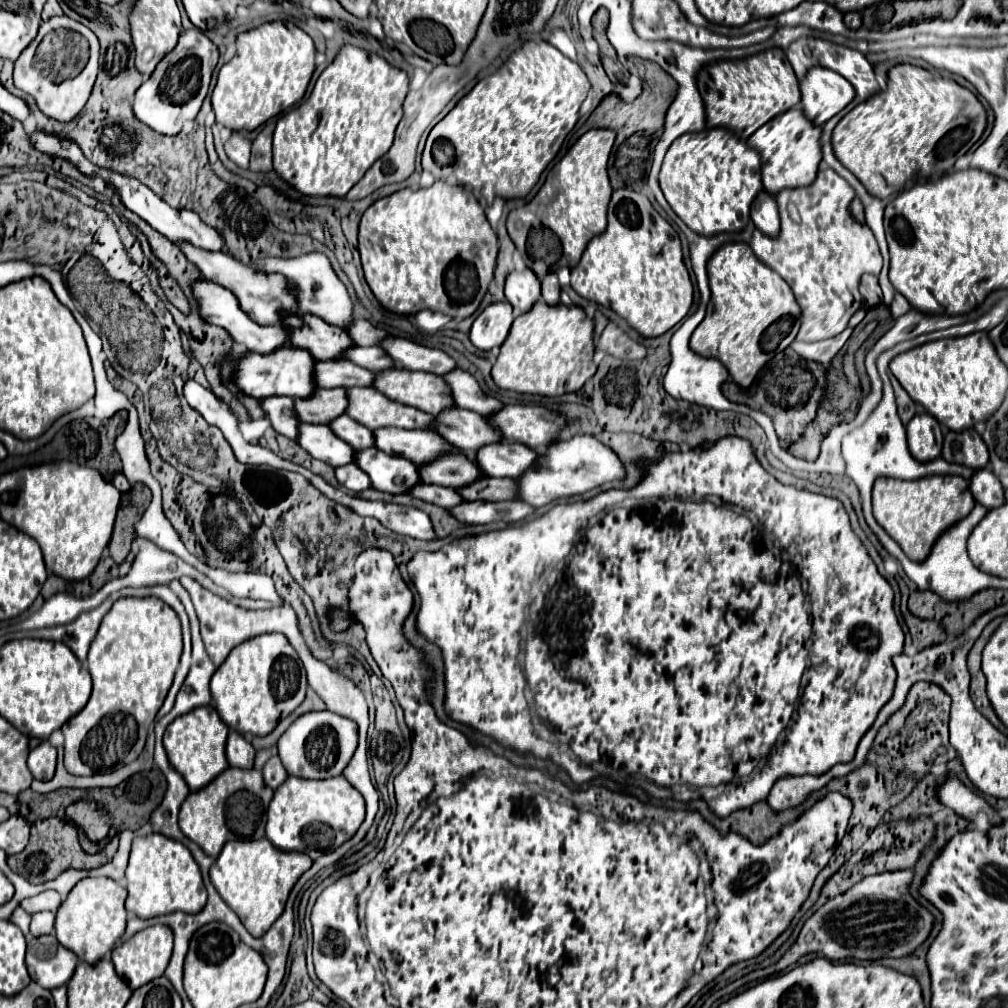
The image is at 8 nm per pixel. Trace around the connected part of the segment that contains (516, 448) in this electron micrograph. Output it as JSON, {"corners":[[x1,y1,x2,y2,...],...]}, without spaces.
{"corners":[[491,442,477,450,475,464,479,466,485,476,497,476,497,478,517,478,523,474,525,468,533,466,537,460,537,454,515,442]]}

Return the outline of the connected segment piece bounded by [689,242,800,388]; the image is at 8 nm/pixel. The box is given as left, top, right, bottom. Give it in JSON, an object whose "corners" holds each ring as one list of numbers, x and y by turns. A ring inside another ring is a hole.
{"corners":[[735,242,735,244,725,244,725,246,723,246,723,248,719,248,719,250,717,250,715,254,713,254,713,258,709,260,709,264,707,264,707,272,709,272,709,286,711,286,711,302,709,302,709,308,707,308,707,316,705,316,705,318,703,318,703,322,701,322,701,324,699,324,697,328,695,328,695,332,693,332,693,336,691,336,691,344,689,344,689,346,691,346,691,348,693,348,695,352,697,352,697,354,701,354,701,356,707,356,707,358,717,358,719,362,723,362,723,364,727,366,727,370,729,370,729,374,731,374,731,378,733,378,733,380,735,380,735,382,737,382,739,386,743,386,743,388,749,388,749,386,751,386,751,382,755,380,755,376,757,376,757,372,759,372,759,370,761,370,761,368,763,368,763,366,765,366,765,364,767,364,774,355,774,352,765,352,763,351,763,348,765,348,765,350,775,350,775,348,779,346,779,342,781,342,781,340,785,338,785,334,787,334,789,330,790,330,789,338,792,338,792,342,794,341,795,336,797,335,797,332,799,331,799,326,800,326,800,308,799,306,797,306,797,304,795,304,795,296,793,296,793,292,791,292,791,288,789,288,789,286,785,284,785,280,783,280,783,278,781,278,781,276,779,276,779,274,777,274,775,270,771,270,771,268,767,268,767,266,765,266,765,264,763,264,761,260,757,260,757,256,755,256,755,254,751,252,751,248,749,248,749,244,743,244,743,242],[765,328,769,328,769,330,771,330,771,334,767,334,767,338,763,338,763,340,761,340,761,342,763,342,763,348,761,348,760,338,761,336,763,336,763,332,765,332]]}

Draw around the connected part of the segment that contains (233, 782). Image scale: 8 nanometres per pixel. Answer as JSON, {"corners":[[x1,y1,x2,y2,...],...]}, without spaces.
{"corners":[[227,768,203,790,191,792,179,812,179,828,207,856,217,858,229,840,259,840,265,836,265,812,273,798,259,770]]}

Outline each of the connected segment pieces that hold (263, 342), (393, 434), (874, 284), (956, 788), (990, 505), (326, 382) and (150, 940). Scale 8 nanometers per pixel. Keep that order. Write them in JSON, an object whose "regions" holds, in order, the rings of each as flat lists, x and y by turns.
{"regions":[[[197,278,191,284,191,292,193,292,195,302,199,304,199,316,205,322,209,322,209,324,215,324,215,326,225,328,239,346,245,346,251,352,263,352,263,354,267,354,267,352,271,352,271,350,275,350,279,346,287,346,287,332,283,332,281,326,261,326,261,324,253,322,241,310,239,300,235,298,235,294,231,290,223,288,221,284,211,282,207,278]],[[377,428,373,430,375,436,375,448,381,452,387,452,389,456,403,456,411,460,413,464,425,464,427,460,435,460,435,456,441,456,443,452,459,452,451,444,447,444,439,434,433,430,403,430,403,428]],[[865,274,861,278,861,284,859,284,859,292,865,300,865,306,871,308,871,306,877,306,881,302,881,288,879,288,879,282,877,282,877,276,871,276,871,274]],[[949,778,943,786,939,786,937,796,939,796,939,800,941,800,947,808,951,808,953,812,957,812,959,816,963,816,963,818,967,818,967,820,973,820,973,816,975,816,979,810,987,812,991,824,999,824,999,820,1001,820,1001,818,995,814,995,810,993,810,981,796,973,794,973,792,971,792,963,782,959,782,957,778]],[[981,468,979,472,973,474,971,478,971,494,973,498,983,504,987,510,993,510,993,508,999,508,1003,502,1005,502,1005,496,1003,496,1003,486,999,484,997,476,989,470,989,468]],[[347,358,315,362,313,372,315,384,319,384,321,388,343,388,347,384,371,386,375,378,375,372,359,368,357,364,351,364]],[[149,926,141,932,137,932,131,940,119,944,113,954,111,960,115,964,115,970,119,974,119,978,123,978,131,990,147,984,149,980,155,980,159,976,163,976,169,958,173,952,173,936,171,936,171,928,167,926]]]}

